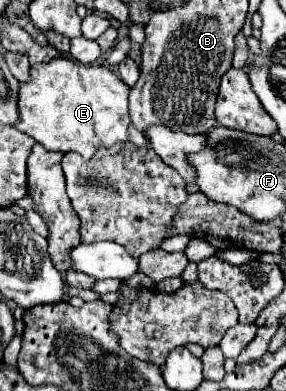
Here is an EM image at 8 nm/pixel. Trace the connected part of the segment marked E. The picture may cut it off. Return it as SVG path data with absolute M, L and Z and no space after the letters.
M53 58L45 64L31 66L31 80L27 84L19 86L19 124L17 128L31 138L35 138L39 144L43 144L49 150L57 152L79 152L85 160L89 160L99 148L111 148L117 142L127 142L129 138L129 92L131 88L111 70L105 66L85 66L77 64L71 58Z

